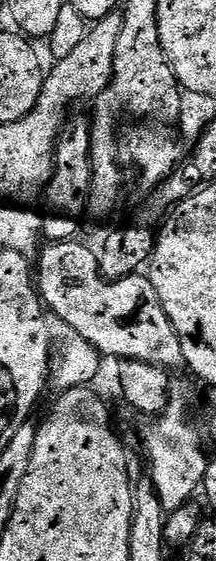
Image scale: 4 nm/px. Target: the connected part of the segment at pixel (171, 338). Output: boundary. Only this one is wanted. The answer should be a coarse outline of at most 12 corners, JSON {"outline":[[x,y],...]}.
{"outline":[[51,241],[45,309],[102,356],[181,367],[176,328],[142,334],[149,277],[107,280],[99,255]]}

